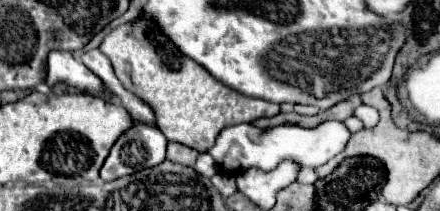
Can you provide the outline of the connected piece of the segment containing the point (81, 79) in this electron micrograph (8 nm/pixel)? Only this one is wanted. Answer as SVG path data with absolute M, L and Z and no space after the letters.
M53 49L49 53L49 71L47 71L47 85L53 87L55 83L67 83L79 91L89 91L93 95L101 95L109 99L109 93L105 93L105 85L97 75L93 75L79 59L75 59L69 51Z

